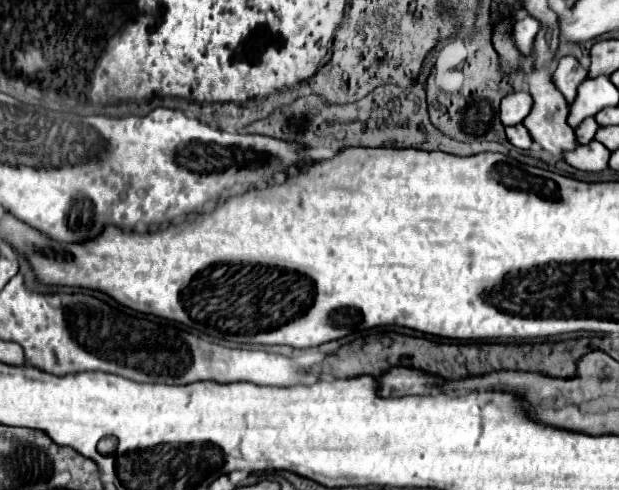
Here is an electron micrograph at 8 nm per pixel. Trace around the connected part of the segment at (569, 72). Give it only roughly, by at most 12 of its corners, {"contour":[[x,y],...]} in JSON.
{"contour":[[573,56],[561,58],[553,72],[567,104],[575,100],[587,70]]}

